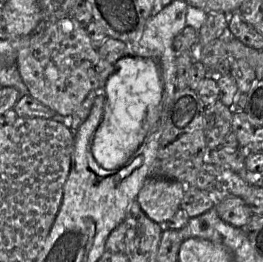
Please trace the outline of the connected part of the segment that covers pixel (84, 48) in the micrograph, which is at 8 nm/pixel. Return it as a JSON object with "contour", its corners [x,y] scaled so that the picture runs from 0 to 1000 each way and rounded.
{"contour":[[[274,65],[209,84],[156,76],[144,111],[106,145],[106,172],[61,210],[61,252],[106,363],[186,408],[228,454],[262,454],[350,347],[384,351],[433,275],[350,179],[327,103]]]}

